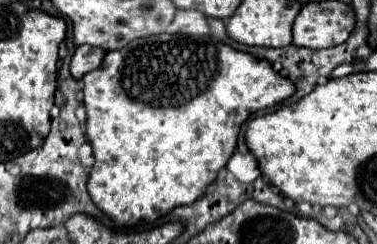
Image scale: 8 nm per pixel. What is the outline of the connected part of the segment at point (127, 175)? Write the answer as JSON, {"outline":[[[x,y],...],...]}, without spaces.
{"outline":[[[163,33],[163,35],[135,39],[133,43],[129,43],[123,49],[109,51],[105,55],[103,65],[83,77],[83,93],[85,93],[83,103],[85,103],[85,109],[87,109],[87,137],[89,137],[89,143],[93,145],[93,155],[95,155],[95,165],[91,169],[89,183],[87,183],[89,195],[99,205],[99,209],[115,221],[117,227],[133,227],[133,225],[139,225],[139,223],[157,221],[159,217],[167,215],[171,209],[175,209],[179,205],[191,205],[199,195],[203,195],[205,189],[215,181],[217,173],[227,165],[229,157],[235,153],[237,135],[241,131],[241,125],[249,119],[249,115],[255,109],[273,107],[273,105],[281,103],[283,99],[289,99],[295,93],[295,87],[287,77],[281,77],[271,67],[271,63],[267,59],[259,59],[251,53],[237,51],[237,49],[217,41],[217,39],[211,39],[211,37]]]}

